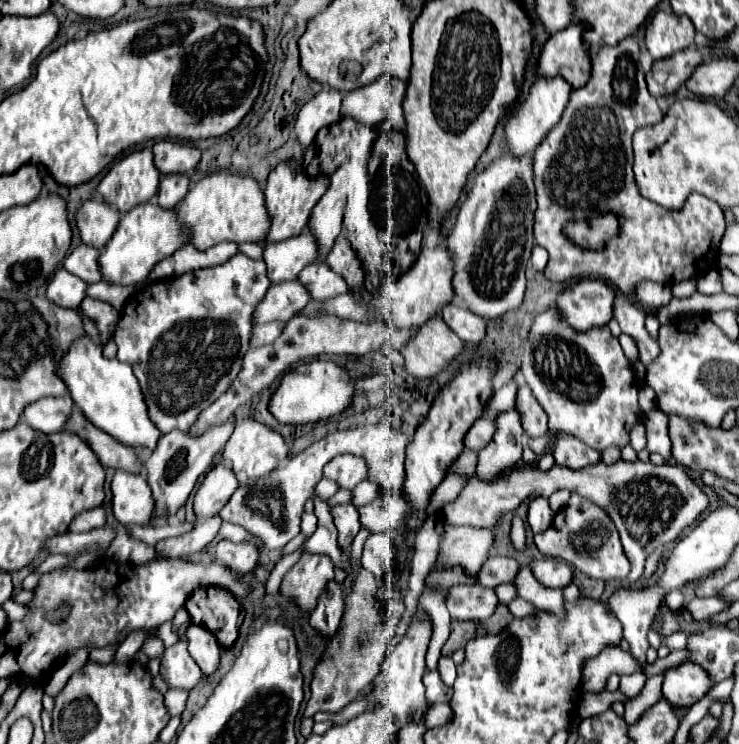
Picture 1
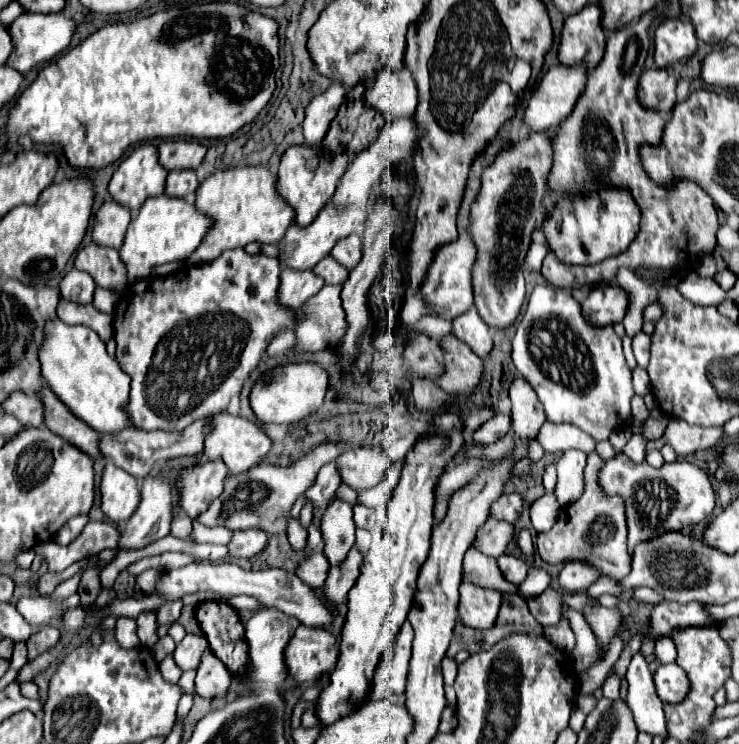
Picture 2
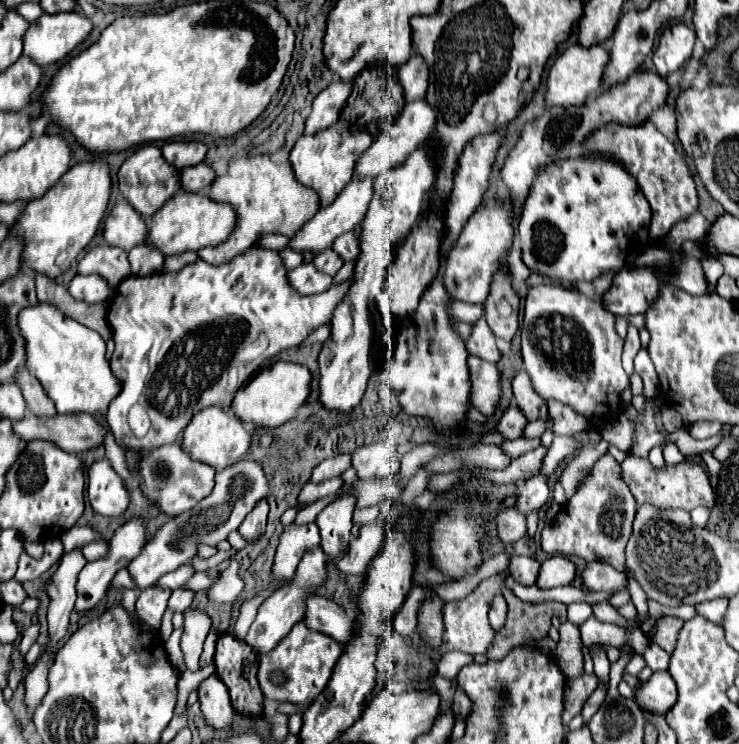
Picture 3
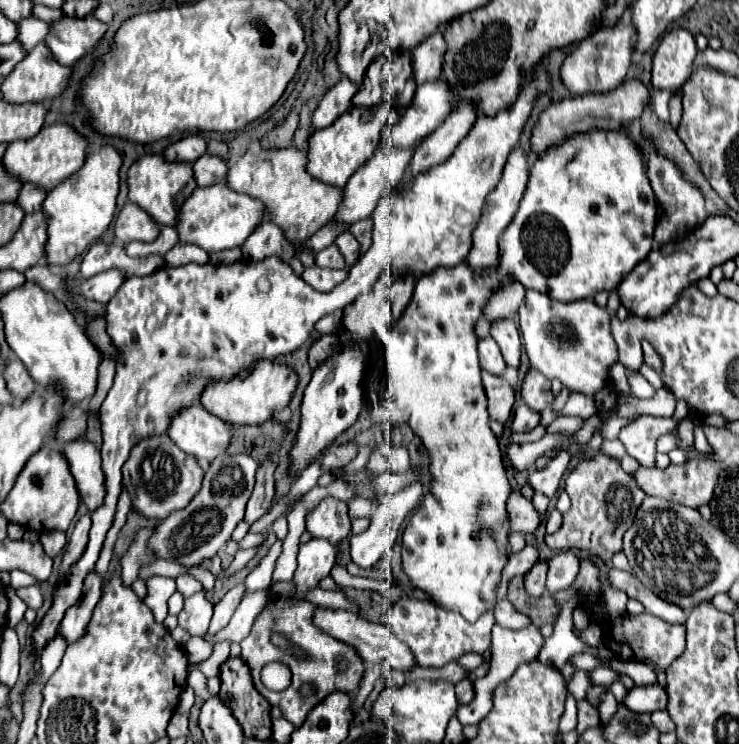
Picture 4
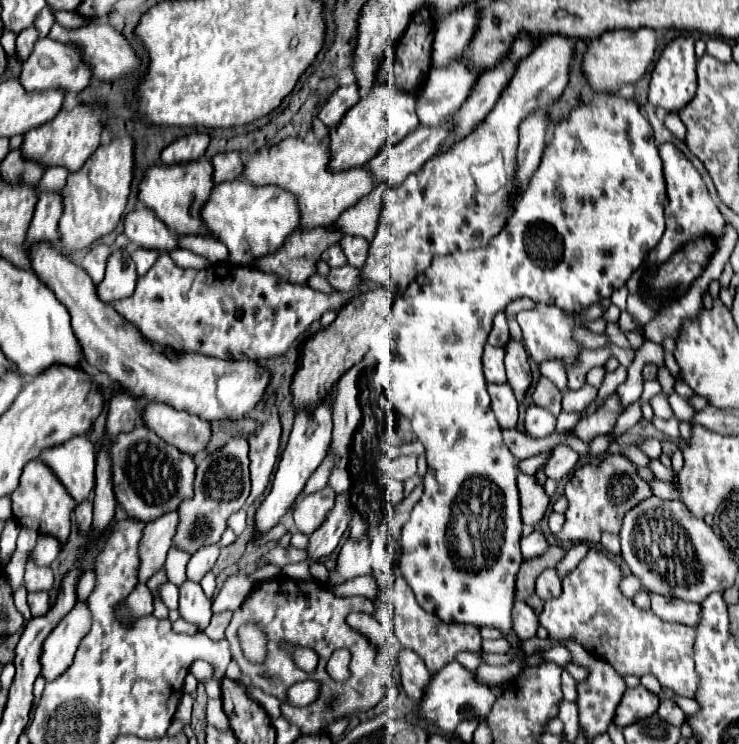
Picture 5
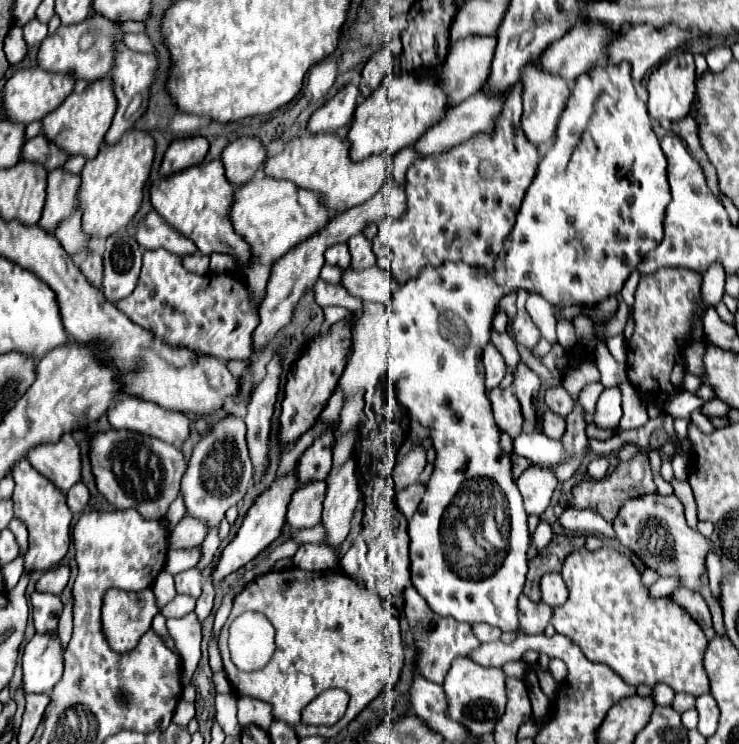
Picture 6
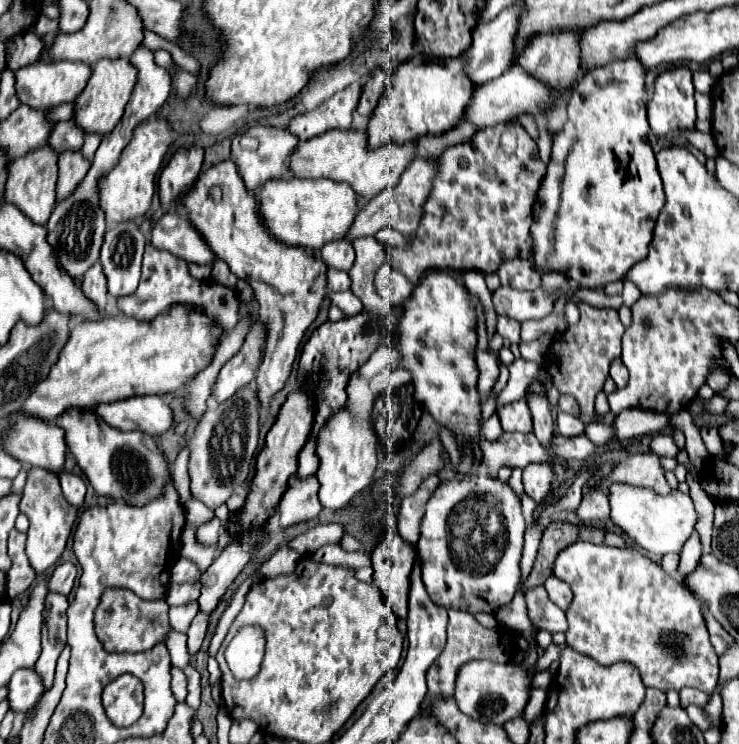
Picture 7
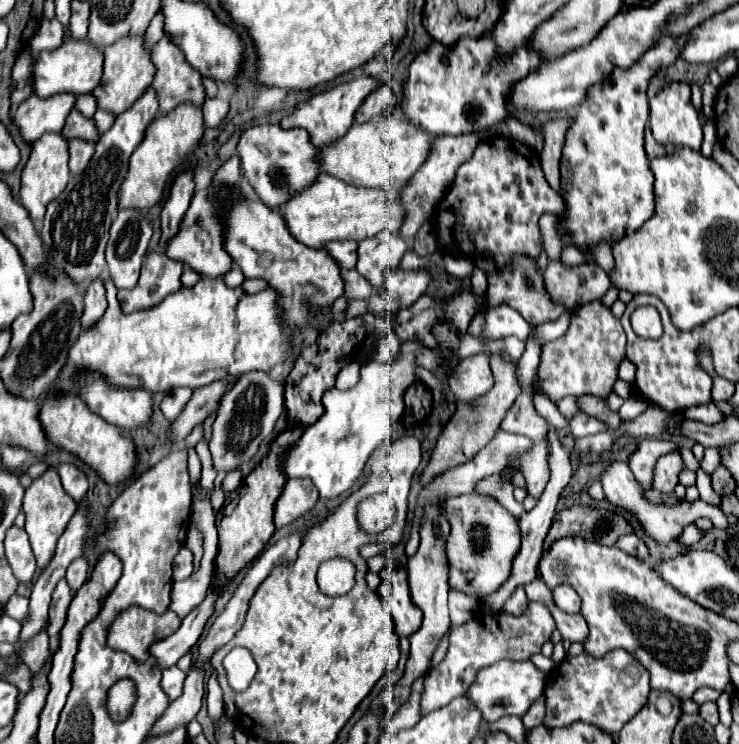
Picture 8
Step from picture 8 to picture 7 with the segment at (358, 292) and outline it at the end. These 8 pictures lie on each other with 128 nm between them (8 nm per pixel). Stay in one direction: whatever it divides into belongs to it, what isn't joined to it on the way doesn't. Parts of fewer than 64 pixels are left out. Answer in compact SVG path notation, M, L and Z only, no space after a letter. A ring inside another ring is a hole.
M328 268L328 270L326 270L326 290L328 290L328 292L350 290L350 276L348 276L348 272Z

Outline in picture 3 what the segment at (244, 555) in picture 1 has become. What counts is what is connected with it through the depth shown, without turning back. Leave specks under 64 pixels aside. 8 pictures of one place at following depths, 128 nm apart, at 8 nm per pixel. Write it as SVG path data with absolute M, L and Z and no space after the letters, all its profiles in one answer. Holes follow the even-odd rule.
M262 500L262 502L248 514L248 518L242 522L242 526L238 528L238 532L240 532L240 536L242 536L246 542L256 542L256 540L264 534L266 514L268 514L268 502Z

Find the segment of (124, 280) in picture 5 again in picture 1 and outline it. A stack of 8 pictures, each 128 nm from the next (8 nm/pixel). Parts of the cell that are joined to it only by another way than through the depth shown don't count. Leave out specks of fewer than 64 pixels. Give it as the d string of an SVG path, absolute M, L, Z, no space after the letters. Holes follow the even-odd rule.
M58 268L48 284L46 298L60 308L78 308L86 296L86 282L72 276L64 268Z

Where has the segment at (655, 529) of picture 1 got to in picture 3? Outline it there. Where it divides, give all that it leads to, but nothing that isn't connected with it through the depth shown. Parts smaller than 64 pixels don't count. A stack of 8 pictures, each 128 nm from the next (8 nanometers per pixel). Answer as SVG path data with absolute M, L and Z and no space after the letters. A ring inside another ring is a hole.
M626 456L626 460L620 466L622 466L622 480L628 484L638 506L652 504L656 508L680 508L680 510L690 512L696 506L710 508L714 504L714 490L708 482L708 474L704 470L700 470L700 466L696 462L684 460L676 466L654 468L648 460L642 460L636 456ZM534 476L518 488L518 500L516 500L518 512L528 514L532 510L542 508L544 504L546 504L546 476ZM575 602L567 606L567 618L576 626L584 623L592 614L592 606L586 602Z

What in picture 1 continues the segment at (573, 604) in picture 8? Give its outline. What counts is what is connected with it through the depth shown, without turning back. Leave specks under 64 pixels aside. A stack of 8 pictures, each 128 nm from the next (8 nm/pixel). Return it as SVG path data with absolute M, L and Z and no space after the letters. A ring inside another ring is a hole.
M490 556L478 576L476 576L476 582L484 588L496 588L498 584L504 584L504 582L512 582L518 574L518 562L514 558L506 558L506 556Z

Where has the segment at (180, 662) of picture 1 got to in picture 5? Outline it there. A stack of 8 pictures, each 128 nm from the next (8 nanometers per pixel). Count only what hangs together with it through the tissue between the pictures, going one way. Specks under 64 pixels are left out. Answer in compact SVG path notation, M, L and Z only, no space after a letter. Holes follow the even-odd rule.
M186 580L180 586L180 616L186 622L192 622L198 626L198 630L204 630L210 624L212 618L212 604L210 598L204 596L200 584L194 584ZM208 700L206 714L208 714L208 722L212 722L214 726L218 726L218 728L230 726L230 724L228 724L228 718L226 718L226 714L224 714L224 710L222 710L222 702L220 702L220 700Z

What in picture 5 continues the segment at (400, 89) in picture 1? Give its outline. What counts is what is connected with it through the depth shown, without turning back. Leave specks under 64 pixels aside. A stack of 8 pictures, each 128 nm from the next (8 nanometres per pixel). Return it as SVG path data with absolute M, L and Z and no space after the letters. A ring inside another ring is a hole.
M468 4L446 14L444 20L436 24L432 42L432 68L444 68L454 58L458 58L476 30L476 12L480 4Z

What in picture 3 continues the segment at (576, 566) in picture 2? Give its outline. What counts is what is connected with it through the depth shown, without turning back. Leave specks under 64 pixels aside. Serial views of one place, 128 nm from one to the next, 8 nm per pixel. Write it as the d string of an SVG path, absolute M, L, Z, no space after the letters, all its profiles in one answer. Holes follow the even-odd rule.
M588 562L586 568L582 570L582 586L586 590L598 592L598 590L624 590L624 574L612 568L610 564L604 562Z

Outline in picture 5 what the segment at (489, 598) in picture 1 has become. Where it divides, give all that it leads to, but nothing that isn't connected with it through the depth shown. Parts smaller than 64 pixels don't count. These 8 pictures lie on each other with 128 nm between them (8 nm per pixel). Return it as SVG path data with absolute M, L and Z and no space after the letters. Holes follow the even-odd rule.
M516 600L514 608L512 608L512 630L516 632L516 636L520 640L534 638L536 628L538 628L538 616L532 612L532 608L528 604Z

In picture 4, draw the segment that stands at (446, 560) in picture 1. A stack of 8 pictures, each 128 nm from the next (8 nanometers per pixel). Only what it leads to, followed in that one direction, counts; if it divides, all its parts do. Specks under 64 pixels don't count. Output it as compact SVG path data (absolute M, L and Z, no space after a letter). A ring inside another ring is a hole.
M512 492L508 498L508 518L510 518L510 534L512 532L534 532L540 524L540 518L530 500L522 498L520 492Z

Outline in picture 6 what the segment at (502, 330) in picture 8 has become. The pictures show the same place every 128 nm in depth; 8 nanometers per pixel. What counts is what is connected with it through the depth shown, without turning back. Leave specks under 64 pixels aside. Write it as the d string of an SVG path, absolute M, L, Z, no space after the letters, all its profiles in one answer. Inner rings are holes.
M518 306L518 316L514 320L514 332L516 332L516 340L526 346L526 348L534 348L540 340L540 330L536 328L536 324L532 322L532 318L528 316L528 312L524 310L524 306Z

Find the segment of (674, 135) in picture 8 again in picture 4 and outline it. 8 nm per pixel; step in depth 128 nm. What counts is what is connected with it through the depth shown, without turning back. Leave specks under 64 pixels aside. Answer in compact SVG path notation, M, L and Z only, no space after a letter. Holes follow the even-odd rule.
M688 30L666 32L652 58L652 86L676 92L690 76L696 52L696 40Z

